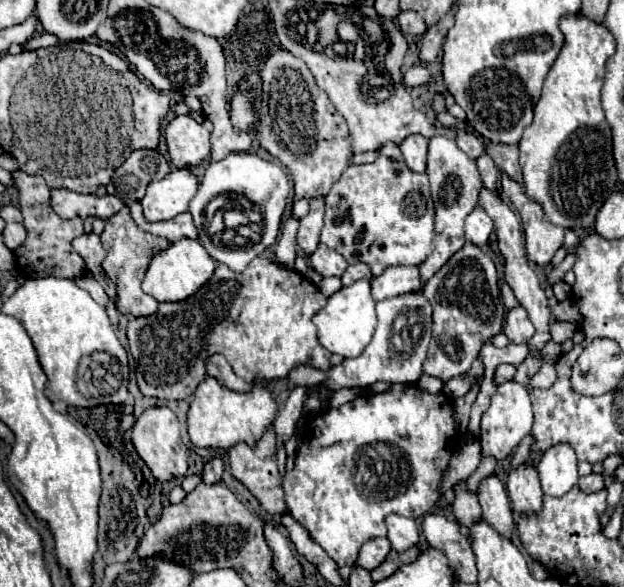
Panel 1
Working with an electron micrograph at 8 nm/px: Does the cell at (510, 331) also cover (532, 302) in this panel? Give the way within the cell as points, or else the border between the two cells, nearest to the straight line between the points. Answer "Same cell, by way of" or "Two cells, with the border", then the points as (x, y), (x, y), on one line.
Two cells, with the border (520, 305), (527, 310), (530, 321), (534, 326), (534, 334), (531, 340), (529, 340), (528, 345)

